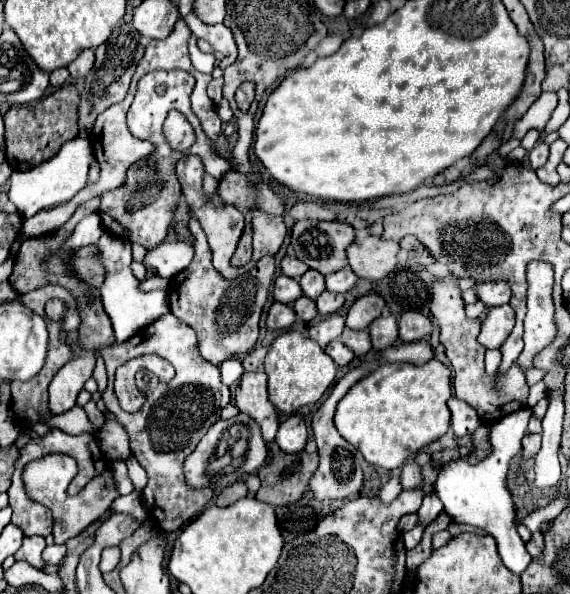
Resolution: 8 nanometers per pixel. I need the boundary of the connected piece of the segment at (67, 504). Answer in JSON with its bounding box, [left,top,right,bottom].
[22,453,120,543]

